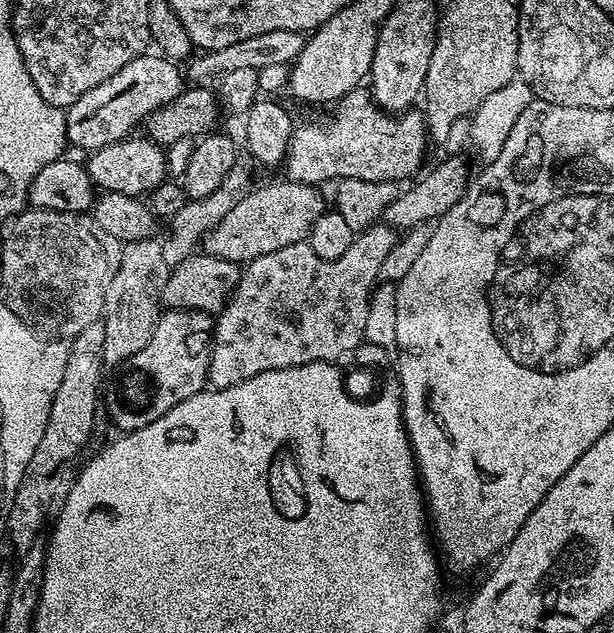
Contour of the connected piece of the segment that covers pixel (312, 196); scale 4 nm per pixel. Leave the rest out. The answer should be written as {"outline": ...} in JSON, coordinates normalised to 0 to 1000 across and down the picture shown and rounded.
{"outline":[[[484,284],[461,289],[412,295],[394,319],[332,373],[331,397],[396,419],[427,401],[459,395],[459,389],[500,381],[511,351],[531,333],[531,322],[521,311],[523,299],[507,291],[487,291]]]}

